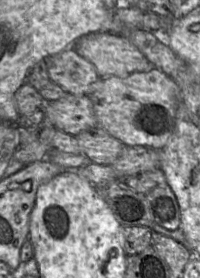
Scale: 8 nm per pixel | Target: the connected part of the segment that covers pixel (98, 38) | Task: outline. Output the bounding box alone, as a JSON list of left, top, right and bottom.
[72,32,152,77]

